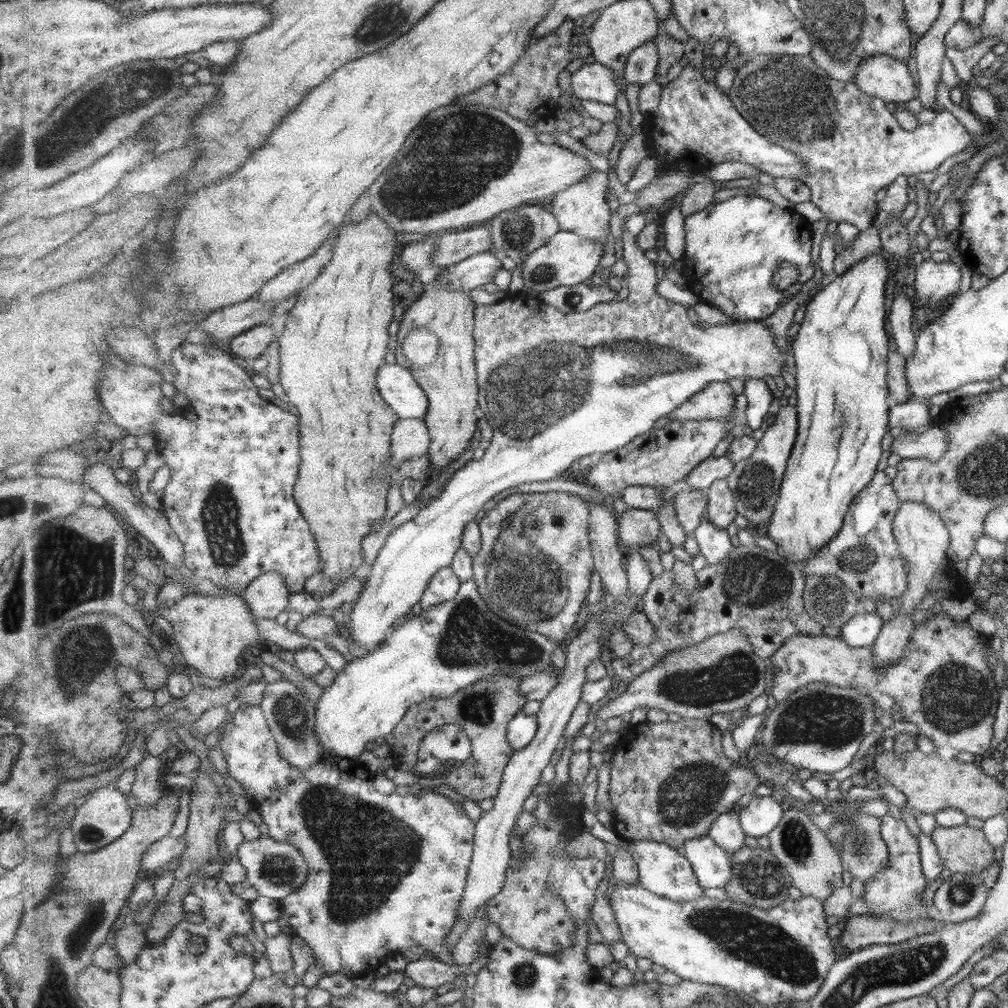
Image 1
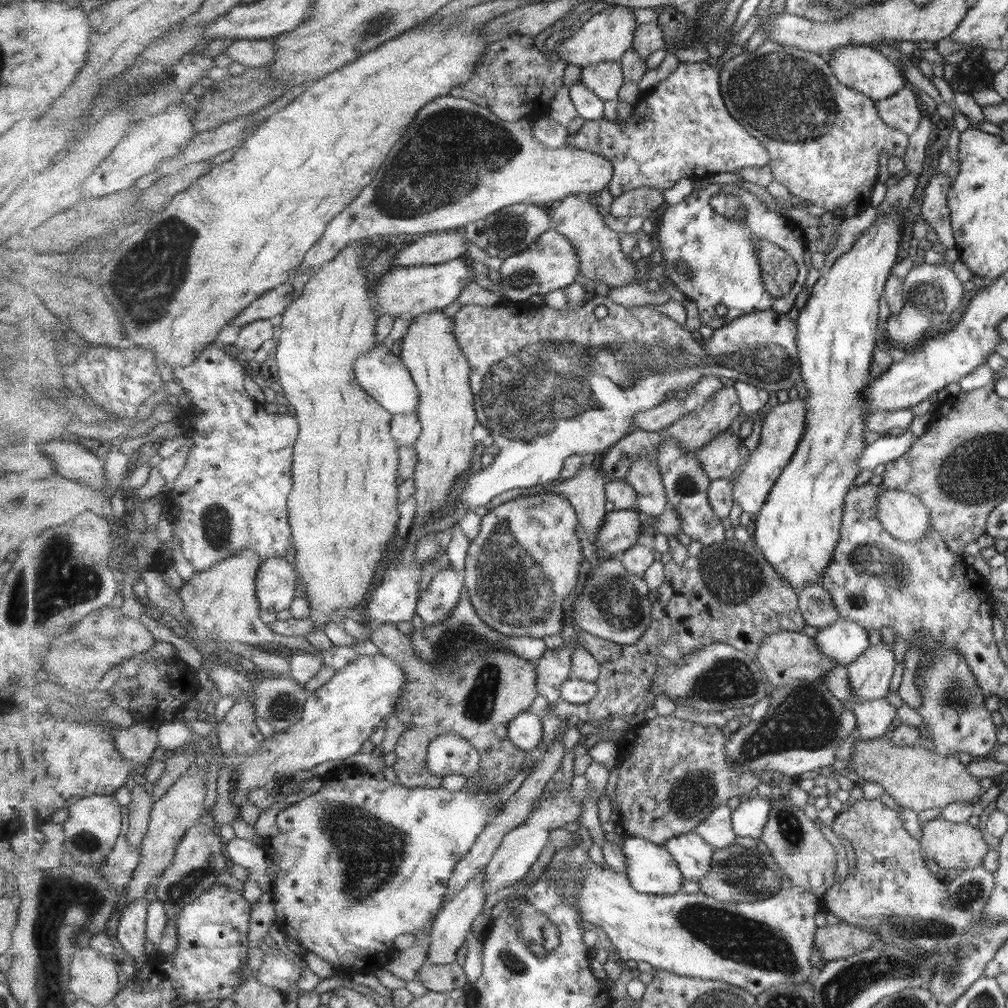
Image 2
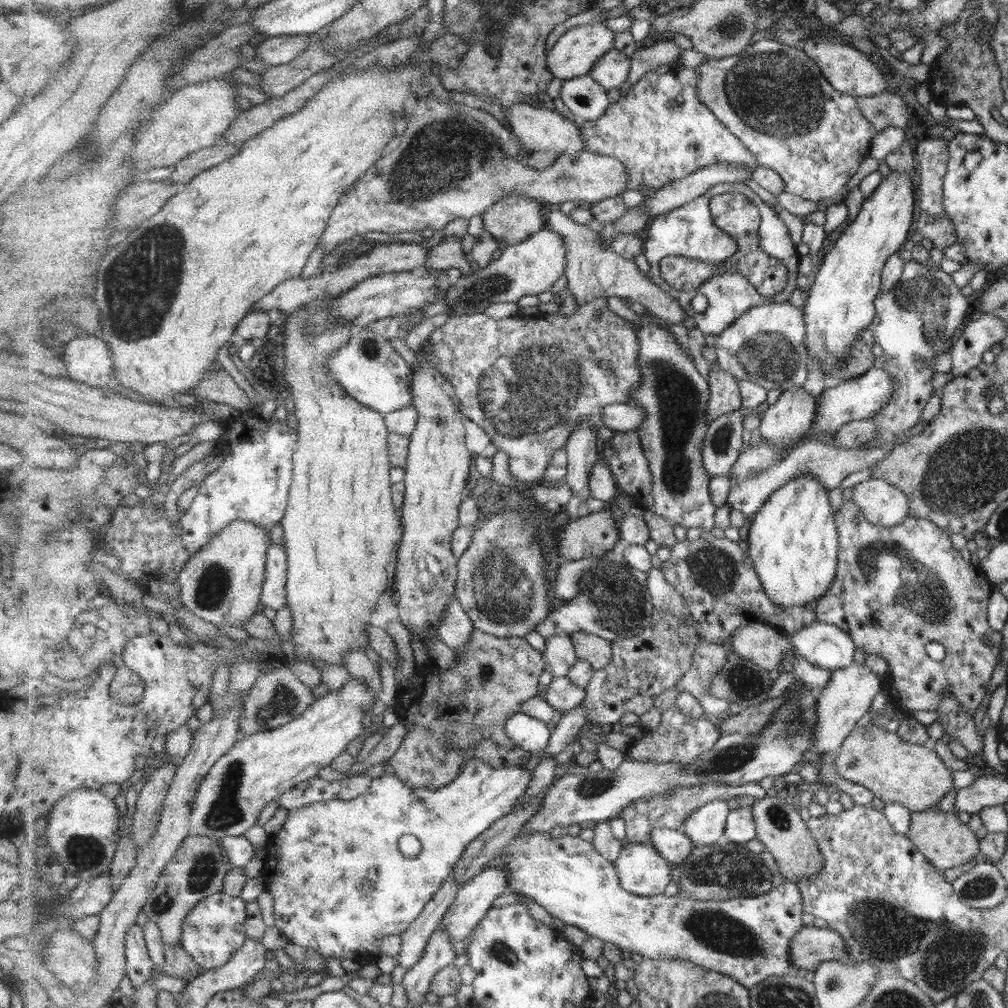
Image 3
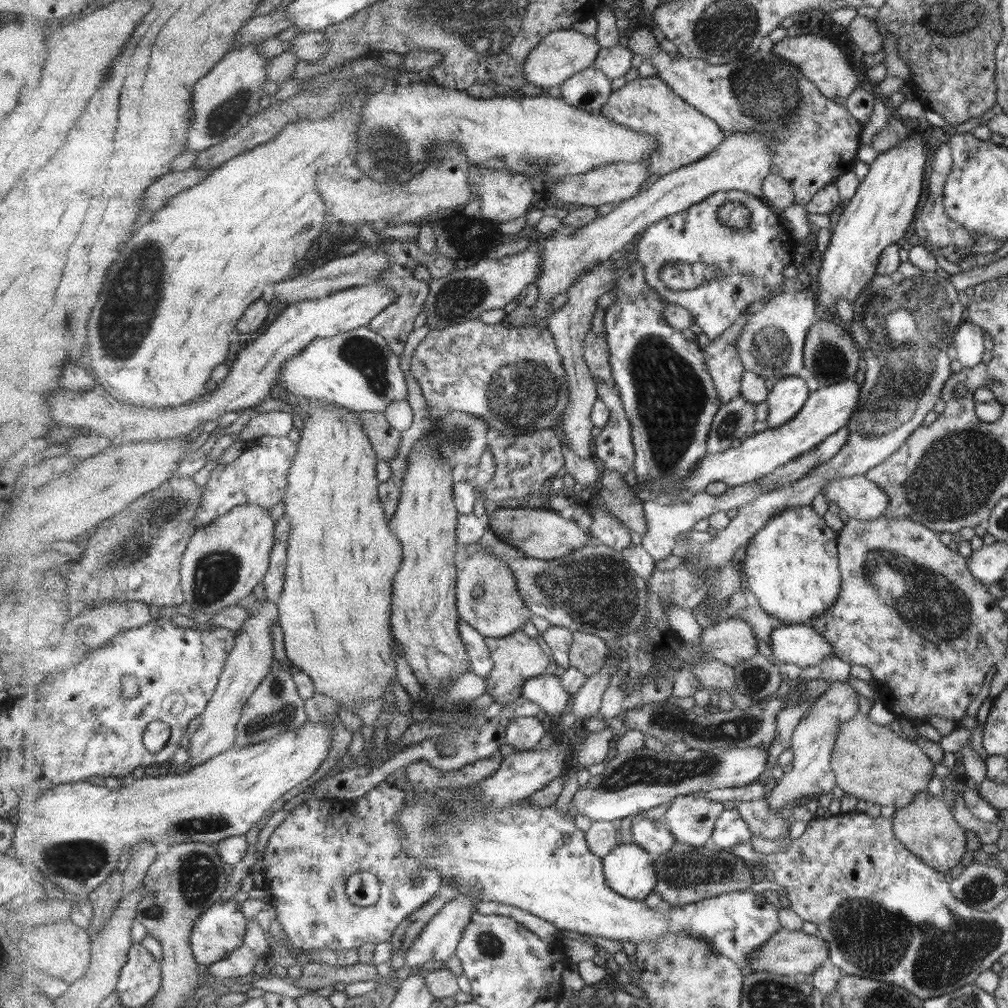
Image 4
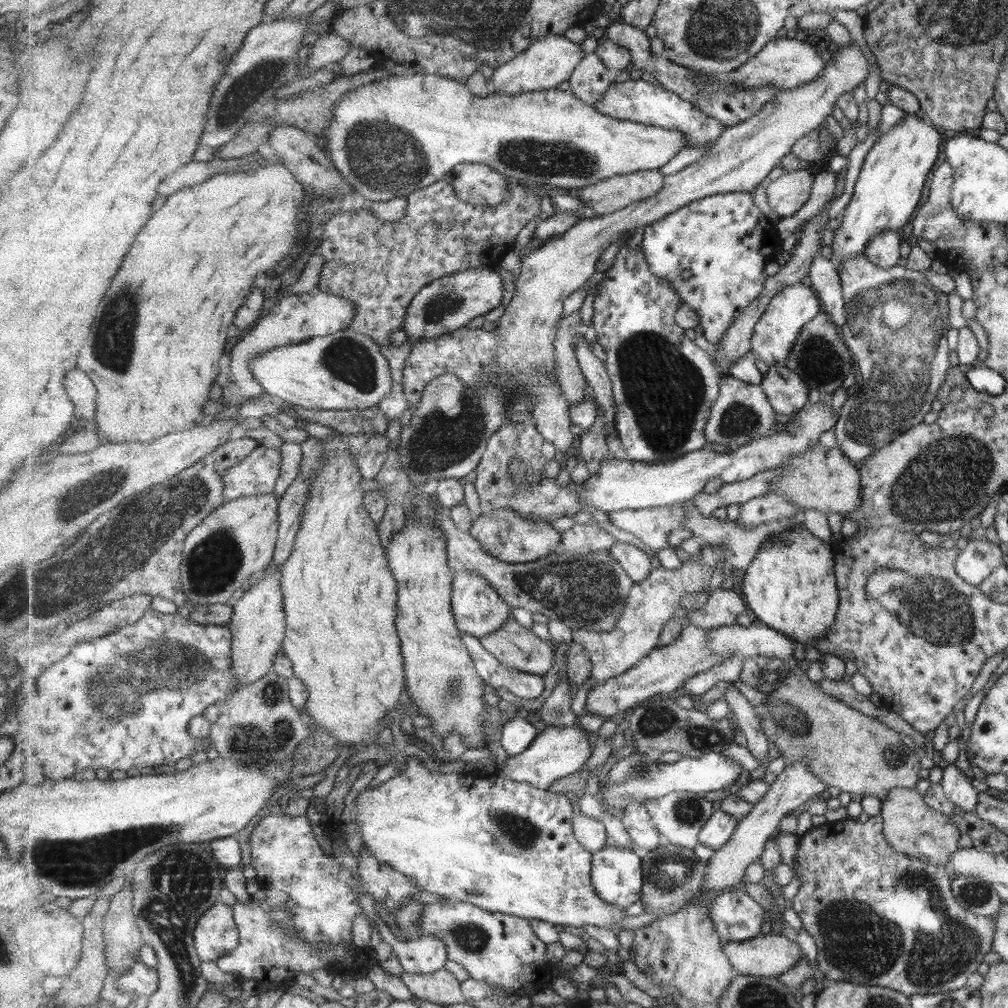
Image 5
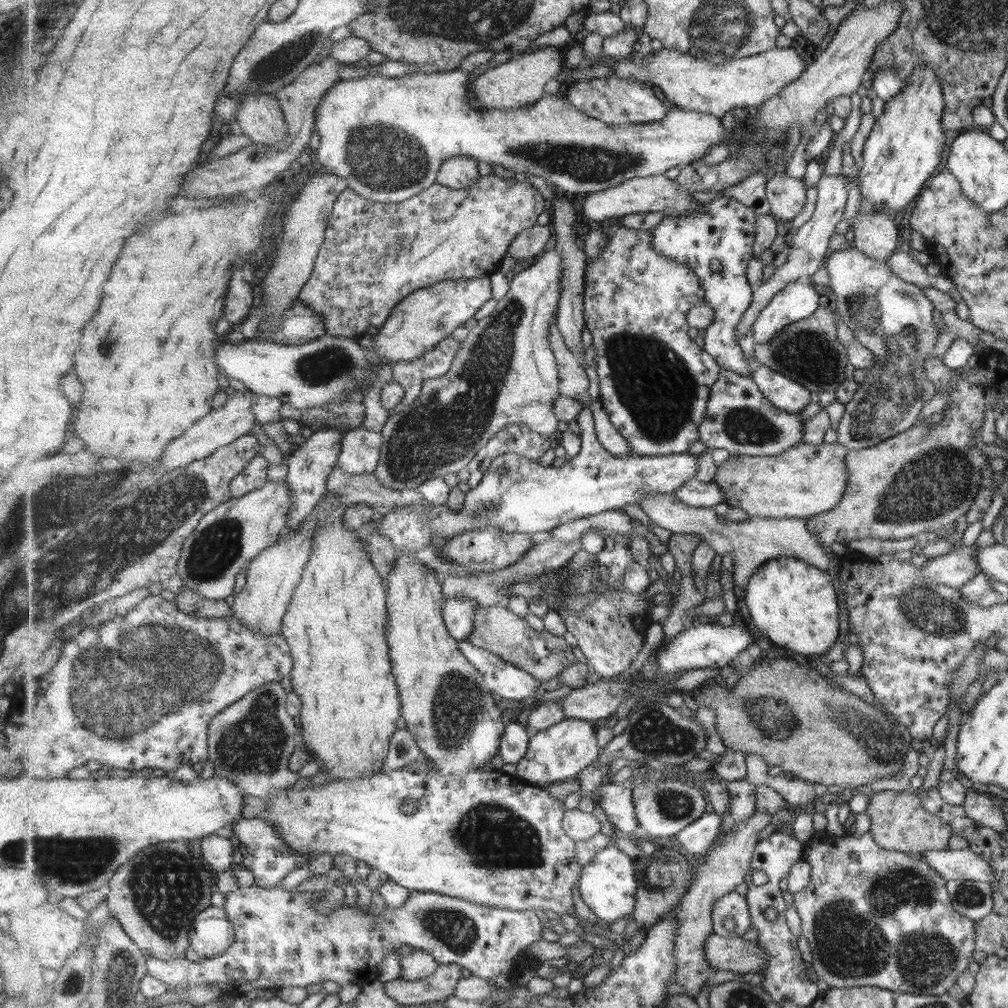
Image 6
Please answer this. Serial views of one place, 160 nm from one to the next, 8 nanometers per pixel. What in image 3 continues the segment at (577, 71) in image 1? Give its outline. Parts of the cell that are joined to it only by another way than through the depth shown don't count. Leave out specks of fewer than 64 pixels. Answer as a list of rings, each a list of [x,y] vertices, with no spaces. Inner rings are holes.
[[[611,50],[602,56],[589,74],[607,90],[621,88],[629,79],[632,58],[626,56],[621,50]]]

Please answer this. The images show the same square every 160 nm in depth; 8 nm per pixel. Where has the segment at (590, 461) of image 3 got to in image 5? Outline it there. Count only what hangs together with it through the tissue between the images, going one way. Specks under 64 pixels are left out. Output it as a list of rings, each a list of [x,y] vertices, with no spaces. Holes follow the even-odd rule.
[[[574,312],[563,317],[559,323],[558,335],[555,341],[555,374],[567,397],[568,403],[576,405],[586,400],[586,388],[589,386],[586,376],[579,366],[576,353],[576,342],[584,339],[581,314]]]

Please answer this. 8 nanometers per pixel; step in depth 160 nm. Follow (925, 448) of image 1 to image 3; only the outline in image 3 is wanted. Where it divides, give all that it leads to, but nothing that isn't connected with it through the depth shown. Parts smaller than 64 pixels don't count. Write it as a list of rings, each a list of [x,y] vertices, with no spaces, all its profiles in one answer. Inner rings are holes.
[[[805,440],[789,456],[778,465],[771,465],[756,477],[738,481],[729,493],[726,506],[753,517],[759,513],[759,509],[775,494],[785,483],[789,484],[804,474],[812,474],[826,488],[826,492],[833,492],[833,488],[839,486],[841,480],[851,472],[869,468],[876,462],[883,460],[891,450],[893,444],[884,444],[881,448],[860,449],[859,447],[841,449],[832,445],[825,445],[819,440]]]

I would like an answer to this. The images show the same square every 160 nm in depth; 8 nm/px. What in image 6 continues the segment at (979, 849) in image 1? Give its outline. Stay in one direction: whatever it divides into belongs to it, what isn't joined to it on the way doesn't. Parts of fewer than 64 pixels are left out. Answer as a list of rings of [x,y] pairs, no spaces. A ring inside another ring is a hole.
[[[910,789],[899,792],[885,790],[868,794],[868,800],[864,812],[870,820],[868,833],[873,837],[874,843],[881,848],[917,854],[947,848],[947,839],[952,835],[950,826],[921,807],[917,792]]]

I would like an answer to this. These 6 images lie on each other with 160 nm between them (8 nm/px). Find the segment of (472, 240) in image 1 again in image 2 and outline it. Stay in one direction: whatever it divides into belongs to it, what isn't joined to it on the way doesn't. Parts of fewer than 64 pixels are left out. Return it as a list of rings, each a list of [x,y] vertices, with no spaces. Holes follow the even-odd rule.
[[[435,232],[420,236],[413,244],[402,246],[394,256],[398,267],[443,264],[467,252],[466,233]]]

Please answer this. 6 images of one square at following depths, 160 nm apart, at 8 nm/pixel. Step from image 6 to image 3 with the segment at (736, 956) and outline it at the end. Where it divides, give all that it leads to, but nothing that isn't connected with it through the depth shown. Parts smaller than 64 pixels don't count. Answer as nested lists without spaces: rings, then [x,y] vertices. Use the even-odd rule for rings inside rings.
[[[810,924],[792,938],[790,960],[797,969],[814,971],[819,963],[825,963],[827,960],[849,963],[851,958],[846,953],[846,944],[838,932]]]

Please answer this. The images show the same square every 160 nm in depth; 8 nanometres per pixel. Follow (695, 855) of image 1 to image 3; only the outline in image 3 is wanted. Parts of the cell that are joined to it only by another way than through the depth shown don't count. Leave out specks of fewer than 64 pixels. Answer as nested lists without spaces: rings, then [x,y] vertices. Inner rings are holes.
[[[655,828],[652,832],[652,844],[675,868],[689,859],[695,845],[683,830],[672,828]]]

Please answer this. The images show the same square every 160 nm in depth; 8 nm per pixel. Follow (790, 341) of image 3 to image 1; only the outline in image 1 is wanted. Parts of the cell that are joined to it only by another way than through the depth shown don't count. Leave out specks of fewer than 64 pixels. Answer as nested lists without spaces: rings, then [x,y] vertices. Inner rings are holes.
[[[640,212],[629,215],[623,224],[623,258],[629,266],[625,275],[629,292],[622,301],[597,303],[587,312],[563,313],[539,296],[520,292],[499,303],[476,306],[474,337],[480,388],[478,403],[492,427],[493,437],[482,458],[471,459],[457,470],[427,507],[422,507],[412,520],[389,534],[367,577],[365,590],[346,619],[349,638],[367,652],[385,642],[395,620],[406,620],[418,610],[431,580],[454,563],[462,548],[467,524],[489,499],[499,499],[525,482],[565,477],[579,459],[627,446],[639,435],[649,432],[655,426],[655,420],[670,416],[678,406],[711,383],[765,376],[779,382],[782,378],[783,370],[786,370],[785,353],[778,347],[774,332],[765,324],[749,320],[703,329],[687,318],[687,305],[663,298],[658,293],[661,267],[655,267],[637,245],[637,236],[645,228],[645,222],[647,220]]]

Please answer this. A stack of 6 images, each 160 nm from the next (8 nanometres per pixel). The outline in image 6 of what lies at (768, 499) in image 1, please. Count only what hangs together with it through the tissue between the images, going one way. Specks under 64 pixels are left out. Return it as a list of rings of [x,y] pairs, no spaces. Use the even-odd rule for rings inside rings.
[[[760,365],[752,376],[761,392],[777,408],[790,413],[799,413],[811,402],[811,391],[782,372]]]

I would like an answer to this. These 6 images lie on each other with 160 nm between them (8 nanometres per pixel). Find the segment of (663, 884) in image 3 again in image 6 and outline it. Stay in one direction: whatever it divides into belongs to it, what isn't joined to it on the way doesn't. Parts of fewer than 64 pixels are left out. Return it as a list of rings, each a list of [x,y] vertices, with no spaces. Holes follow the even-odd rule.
[[[615,844],[605,847],[591,864],[584,867],[578,888],[582,900],[592,909],[598,919],[609,924],[632,916],[636,909],[638,877],[635,860]]]

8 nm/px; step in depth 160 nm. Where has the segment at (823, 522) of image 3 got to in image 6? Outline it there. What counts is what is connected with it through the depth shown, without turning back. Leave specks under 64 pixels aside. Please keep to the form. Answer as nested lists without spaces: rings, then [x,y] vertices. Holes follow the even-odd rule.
[[[781,556],[771,559],[753,574],[745,591],[744,601],[752,622],[771,643],[810,659],[815,654],[825,655],[831,649],[831,644],[837,640],[837,602],[835,602],[837,598],[831,586],[831,578],[815,566],[803,563],[794,557]]]

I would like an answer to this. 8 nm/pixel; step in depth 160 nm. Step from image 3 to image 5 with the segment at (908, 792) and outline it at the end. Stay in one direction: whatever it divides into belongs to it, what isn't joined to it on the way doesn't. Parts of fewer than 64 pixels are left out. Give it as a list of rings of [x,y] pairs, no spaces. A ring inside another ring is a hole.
[[[797,670],[785,671],[784,681],[777,684],[776,689],[768,694],[766,703],[756,708],[763,732],[778,747],[786,762],[795,762],[804,758],[810,764],[810,771],[827,787],[835,786],[841,792],[873,796],[879,801],[885,800],[890,788],[913,789],[919,770],[919,758],[915,756],[904,742],[902,735],[874,717],[867,716],[850,705],[824,693],[817,682]]]

